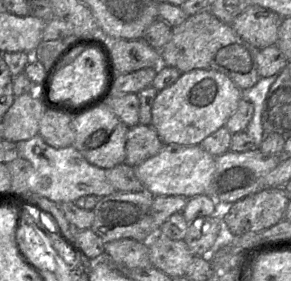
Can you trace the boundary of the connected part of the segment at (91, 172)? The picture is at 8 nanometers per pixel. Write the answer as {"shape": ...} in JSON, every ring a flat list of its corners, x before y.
{"shape":[[38,134,29,140,16,143,19,157,28,160,33,172,28,178,28,194,36,194,57,204,75,203,86,195,105,197,116,192,106,178,106,170,89,163,73,146,54,148]]}

